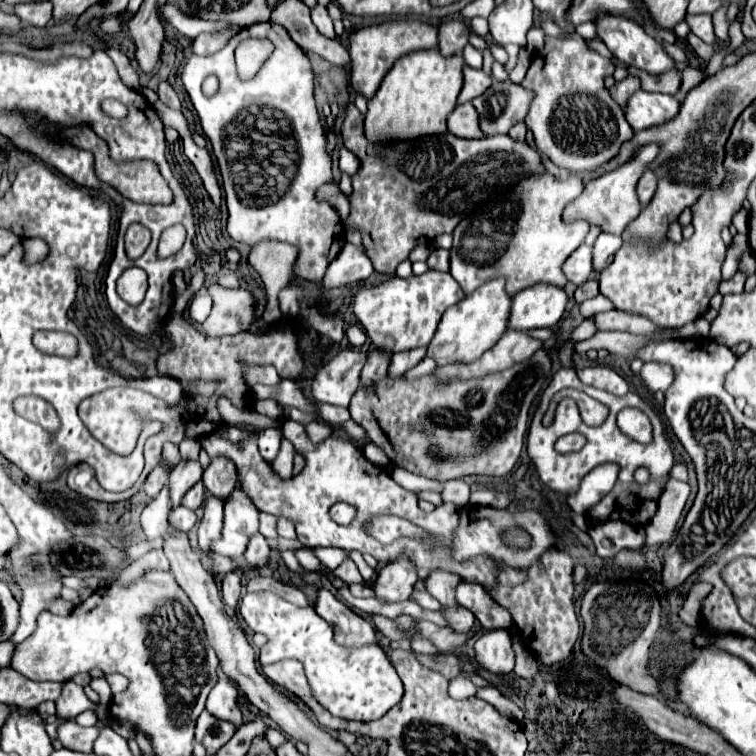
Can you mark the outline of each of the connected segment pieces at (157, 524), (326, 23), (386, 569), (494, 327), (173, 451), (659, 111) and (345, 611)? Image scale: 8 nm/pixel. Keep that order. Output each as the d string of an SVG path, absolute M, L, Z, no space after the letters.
M166 485L159 495L143 509L143 513L141 513L141 527L143 527L143 531L145 531L149 541L155 539L159 533L167 531L165 517L171 511L169 505L171 505L171 497L169 497L169 487Z
M317 3L317 5L311 9L311 19L313 19L313 23L315 23L315 27L319 29L321 35L325 35L325 37L335 37L333 21L331 21L331 17L329 17L329 13L327 13L327 9L325 9L323 5Z
M401 553L397 559L381 567L381 575L377 571L373 591L379 601L405 601L411 597L413 587L417 583L417 565Z
M497 277L487 281L471 295L461 299L445 311L441 317L441 327L437 327L437 335L431 339L427 355L437 361L437 365L449 365L455 361L471 363L479 355L483 355L497 339L507 331L509 315L511 315L511 295L505 291L505 277Z
M168 442L163 446L163 452L167 455L168 459L165 459L171 466L177 465L181 460L178 445Z
M635 91L625 107L625 119L633 127L633 131L641 131L653 127L679 111L679 101L673 95Z
M319 589L315 611L333 627L337 643L345 647L379 643L373 625L369 625L369 621L363 619L361 615L353 613L345 603L335 599L327 589Z

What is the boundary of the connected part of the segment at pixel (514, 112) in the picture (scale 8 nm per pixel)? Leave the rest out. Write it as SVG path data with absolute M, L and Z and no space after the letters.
M493 81L483 95L471 101L479 113L479 129L485 133L485 137L507 133L515 123L525 119L531 97L533 95L529 95L529 91L525 91L521 85L511 81Z

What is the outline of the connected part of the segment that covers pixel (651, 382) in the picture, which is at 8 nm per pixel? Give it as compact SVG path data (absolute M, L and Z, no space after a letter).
M644 363L641 369L641 377L649 391L667 391L675 381L675 371L671 365L665 363Z

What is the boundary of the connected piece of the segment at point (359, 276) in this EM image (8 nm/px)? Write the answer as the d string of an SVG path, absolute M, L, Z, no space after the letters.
M345 243L341 253L327 267L327 273L323 277L323 285L327 289L331 289L337 285L369 279L371 273L373 273L373 267L363 253L363 247L355 247L351 243Z

